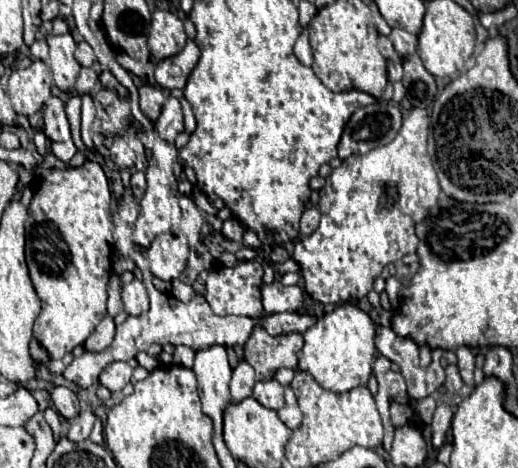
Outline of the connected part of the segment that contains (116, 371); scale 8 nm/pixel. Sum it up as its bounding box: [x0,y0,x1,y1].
[100,362,132,392]

